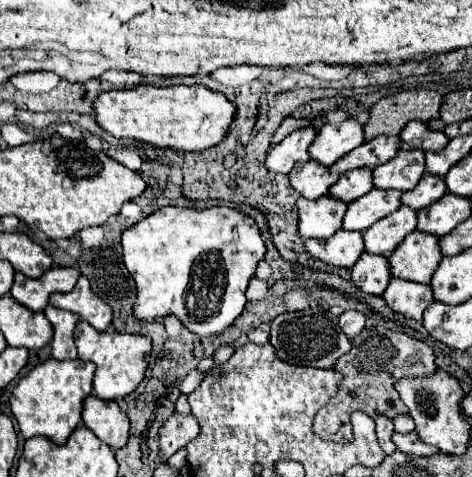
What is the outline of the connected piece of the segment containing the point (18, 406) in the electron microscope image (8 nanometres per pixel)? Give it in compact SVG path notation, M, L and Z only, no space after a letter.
M49 358L35 366L25 378L21 378L11 394L11 410L25 438L47 436L55 444L65 444L69 434L81 424L83 398L93 390L95 364L81 358L55 360Z

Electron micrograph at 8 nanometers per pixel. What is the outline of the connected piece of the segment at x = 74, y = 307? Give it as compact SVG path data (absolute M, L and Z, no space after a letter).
M81 276L77 280L75 290L71 290L67 294L51 294L49 302L53 306L59 306L59 308L79 314L81 320L87 320L93 328L97 328L101 332L111 326L113 312L105 302L101 302L99 296L93 294L87 276Z

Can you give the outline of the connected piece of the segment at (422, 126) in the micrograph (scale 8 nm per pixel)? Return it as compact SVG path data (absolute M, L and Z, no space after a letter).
M411 120L403 132L401 132L401 140L405 140L401 144L401 150L415 150L415 148L421 148L421 150L441 150L443 146L447 146L449 138L443 134L443 132L437 132L437 130L431 130L425 122L421 120Z

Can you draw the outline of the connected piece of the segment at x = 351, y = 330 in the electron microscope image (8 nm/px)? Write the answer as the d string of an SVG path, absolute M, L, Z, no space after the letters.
M347 310L339 316L339 326L343 328L343 332L349 336L349 338L355 338L363 326L365 326L365 316L357 310Z

